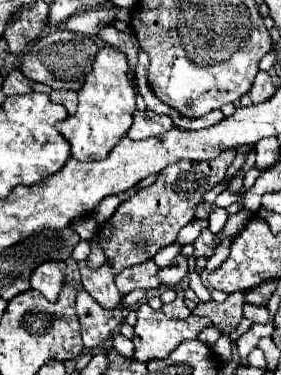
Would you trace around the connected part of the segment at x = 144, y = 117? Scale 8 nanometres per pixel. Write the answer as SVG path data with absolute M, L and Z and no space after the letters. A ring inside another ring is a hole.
M136 110L134 112L134 124L128 130L128 138L144 140L150 136L158 136L162 132L168 132L170 128L174 128L170 116L162 116L162 114L156 114L152 110L144 110L144 112Z

